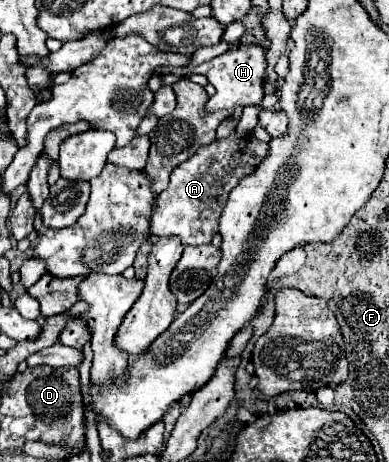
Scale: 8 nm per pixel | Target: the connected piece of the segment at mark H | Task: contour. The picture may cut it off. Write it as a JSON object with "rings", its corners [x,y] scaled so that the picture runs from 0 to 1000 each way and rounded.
{"rings":[[[612,97],[607,106],[591,106],[509,145],[411,145],[396,160],[442,158],[458,165],[519,160],[535,167],[535,175],[550,184],[555,201],[535,214],[530,236],[566,240],[566,236],[602,236],[607,227],[663,227],[679,210],[679,171],[684,171],[684,102],[674,97]]]}

